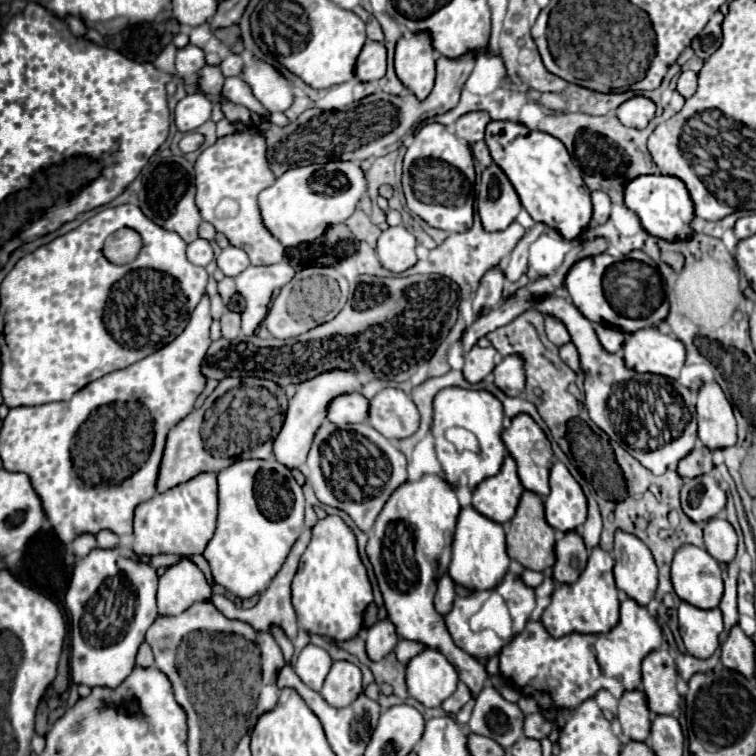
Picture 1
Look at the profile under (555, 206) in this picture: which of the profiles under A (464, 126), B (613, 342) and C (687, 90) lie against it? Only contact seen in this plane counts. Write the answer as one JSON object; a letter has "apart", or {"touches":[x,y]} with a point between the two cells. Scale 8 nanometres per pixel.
{"A":{"touches":[484,130]},"B":"apart","C":"apart"}

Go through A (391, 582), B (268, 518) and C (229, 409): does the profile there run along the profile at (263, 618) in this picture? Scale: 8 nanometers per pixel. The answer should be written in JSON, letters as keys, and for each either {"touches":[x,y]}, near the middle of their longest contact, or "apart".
{"A":"apart","B":{"touches":[283,562]},"C":"apart"}

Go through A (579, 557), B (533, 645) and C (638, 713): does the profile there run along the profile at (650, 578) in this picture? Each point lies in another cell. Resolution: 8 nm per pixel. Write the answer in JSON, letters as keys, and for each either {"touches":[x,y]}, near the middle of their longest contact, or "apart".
{"A":"apart","B":{"touches":[636,601]},"C":"apart"}

